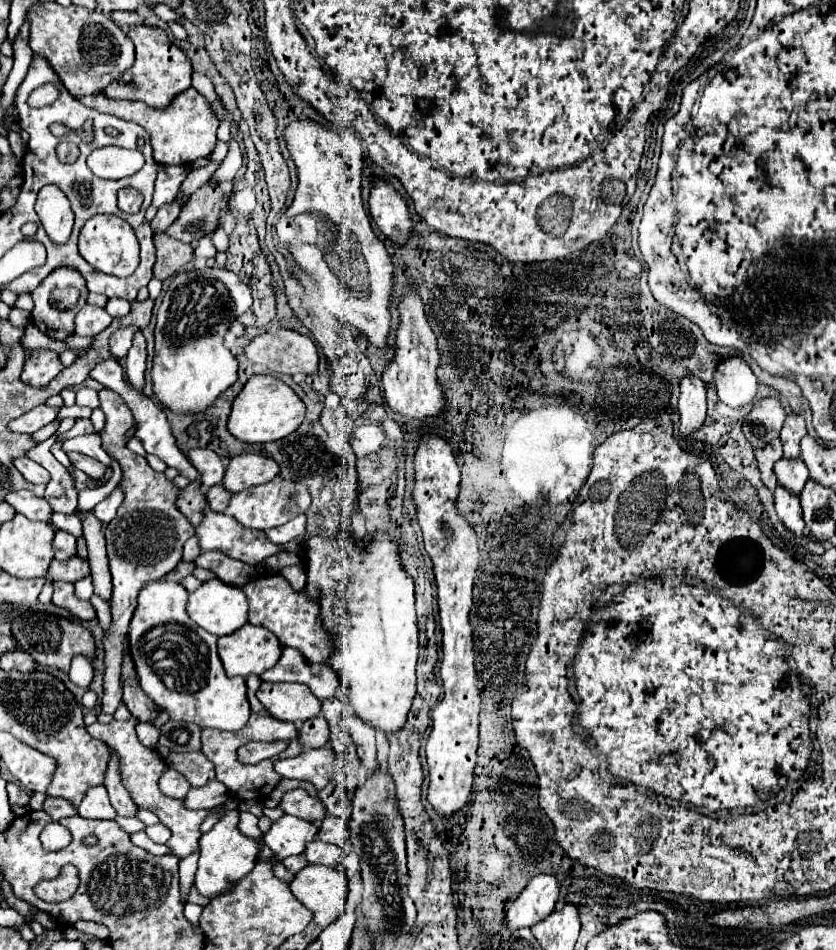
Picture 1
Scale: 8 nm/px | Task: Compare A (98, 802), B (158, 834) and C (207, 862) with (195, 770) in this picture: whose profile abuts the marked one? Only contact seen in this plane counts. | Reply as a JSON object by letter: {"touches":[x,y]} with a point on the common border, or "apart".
{"A":"apart","B":"apart","C":"apart"}

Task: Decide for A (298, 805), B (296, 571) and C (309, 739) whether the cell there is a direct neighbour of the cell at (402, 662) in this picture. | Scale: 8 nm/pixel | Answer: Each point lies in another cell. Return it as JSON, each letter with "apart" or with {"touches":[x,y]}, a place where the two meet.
{"A":"apart","B":{"touches":[306,574]},"C":"apart"}

